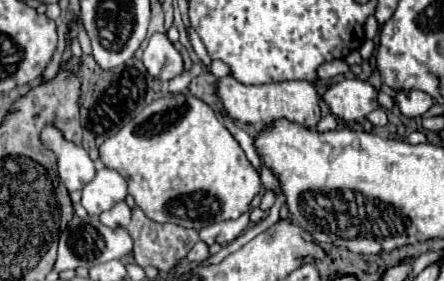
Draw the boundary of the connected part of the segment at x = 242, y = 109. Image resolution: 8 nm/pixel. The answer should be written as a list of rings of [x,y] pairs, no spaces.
[[[223,77],[217,81],[217,93],[227,109],[227,113],[241,121],[251,125],[263,125],[269,127],[279,119],[287,119],[293,123],[299,123],[307,129],[317,127],[321,119],[321,107],[319,107],[319,95],[315,87],[309,81],[281,81],[281,83],[267,83],[267,85],[243,85],[235,77]]]

